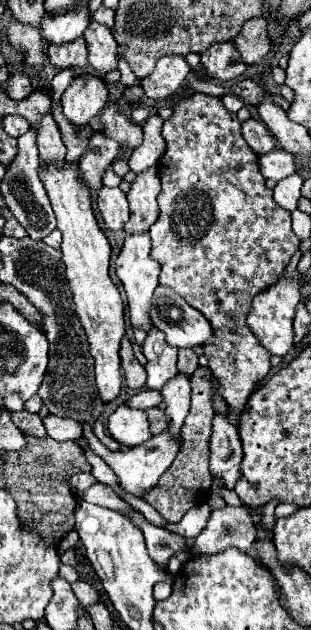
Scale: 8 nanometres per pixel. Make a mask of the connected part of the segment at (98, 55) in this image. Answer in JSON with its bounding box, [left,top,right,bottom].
[83,21,117,75]

